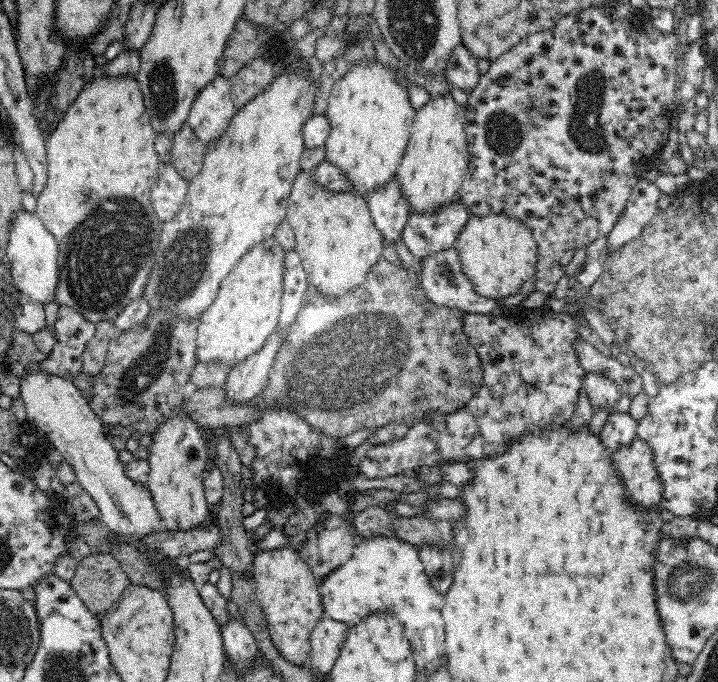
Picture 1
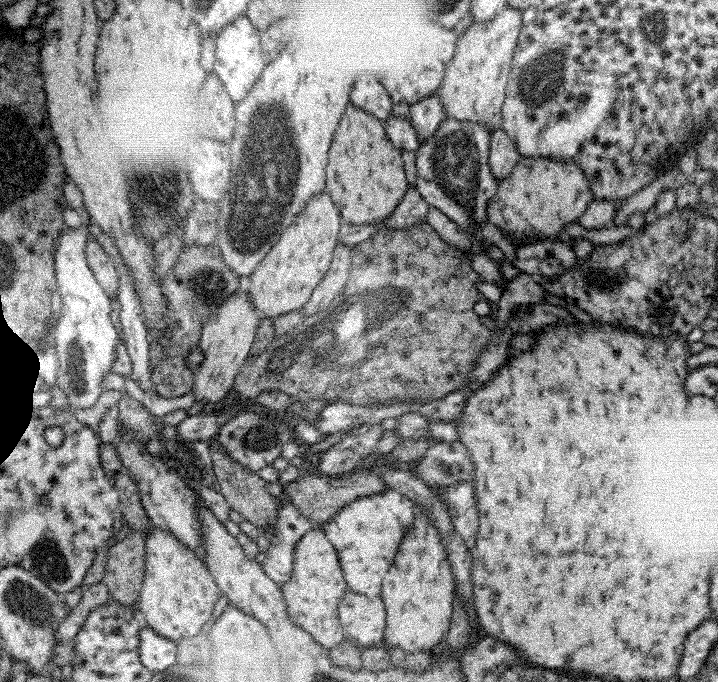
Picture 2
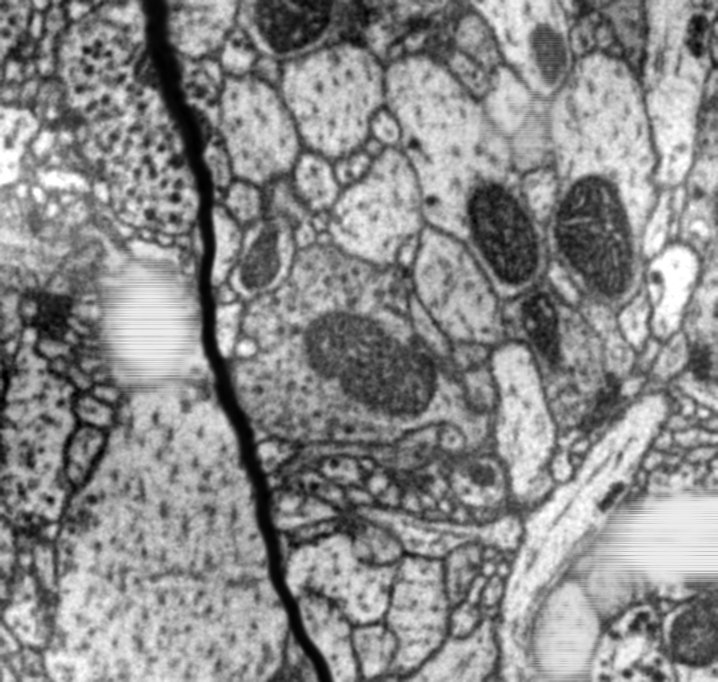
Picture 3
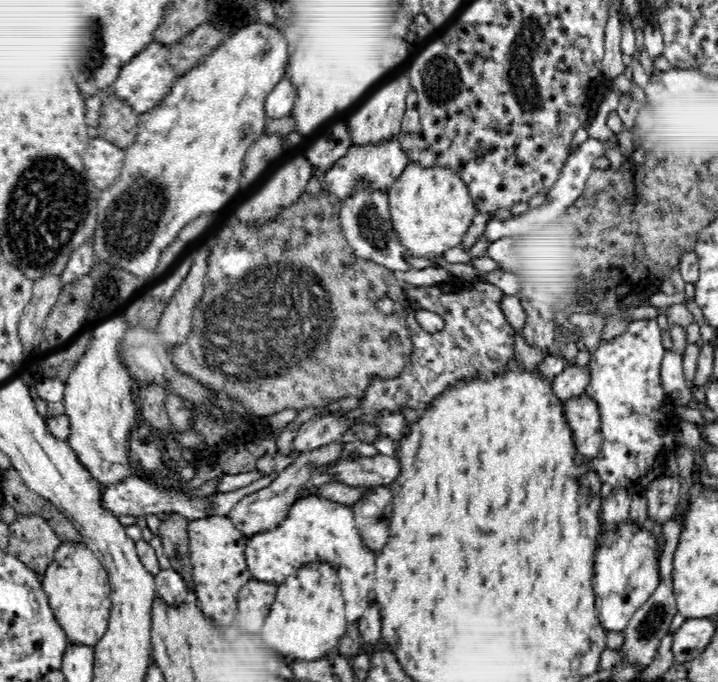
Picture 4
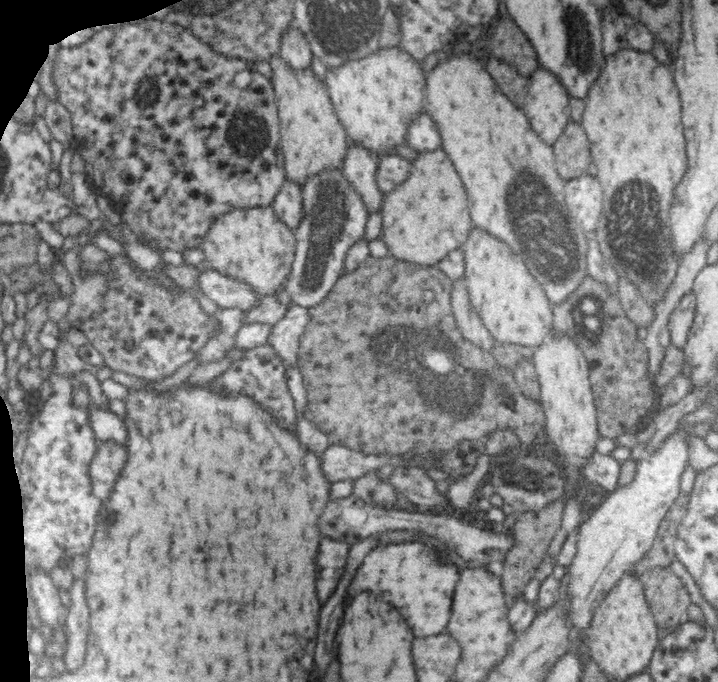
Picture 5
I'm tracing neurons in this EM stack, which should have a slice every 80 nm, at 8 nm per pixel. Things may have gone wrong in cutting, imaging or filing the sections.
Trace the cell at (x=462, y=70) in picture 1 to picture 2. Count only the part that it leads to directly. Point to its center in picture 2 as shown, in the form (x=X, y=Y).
(x=489, y=1)

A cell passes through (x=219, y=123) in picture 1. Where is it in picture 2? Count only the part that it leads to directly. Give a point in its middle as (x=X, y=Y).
(x=239, y=56)

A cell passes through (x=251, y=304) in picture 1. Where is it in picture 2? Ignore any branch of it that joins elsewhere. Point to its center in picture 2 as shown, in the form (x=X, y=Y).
(x=289, y=276)

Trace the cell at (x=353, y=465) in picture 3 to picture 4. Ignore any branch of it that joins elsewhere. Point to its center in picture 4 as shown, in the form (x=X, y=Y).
(x=320, y=431)

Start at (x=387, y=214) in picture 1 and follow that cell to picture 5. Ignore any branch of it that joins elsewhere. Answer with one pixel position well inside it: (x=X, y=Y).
(x=359, y=163)

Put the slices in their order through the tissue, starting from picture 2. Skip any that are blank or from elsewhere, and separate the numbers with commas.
2, 5, 3, 4, 1

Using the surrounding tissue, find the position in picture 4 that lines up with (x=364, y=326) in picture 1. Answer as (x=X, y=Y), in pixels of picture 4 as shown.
(x=287, y=281)

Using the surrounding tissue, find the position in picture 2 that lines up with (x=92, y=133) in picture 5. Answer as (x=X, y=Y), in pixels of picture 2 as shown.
(x=705, y=70)

